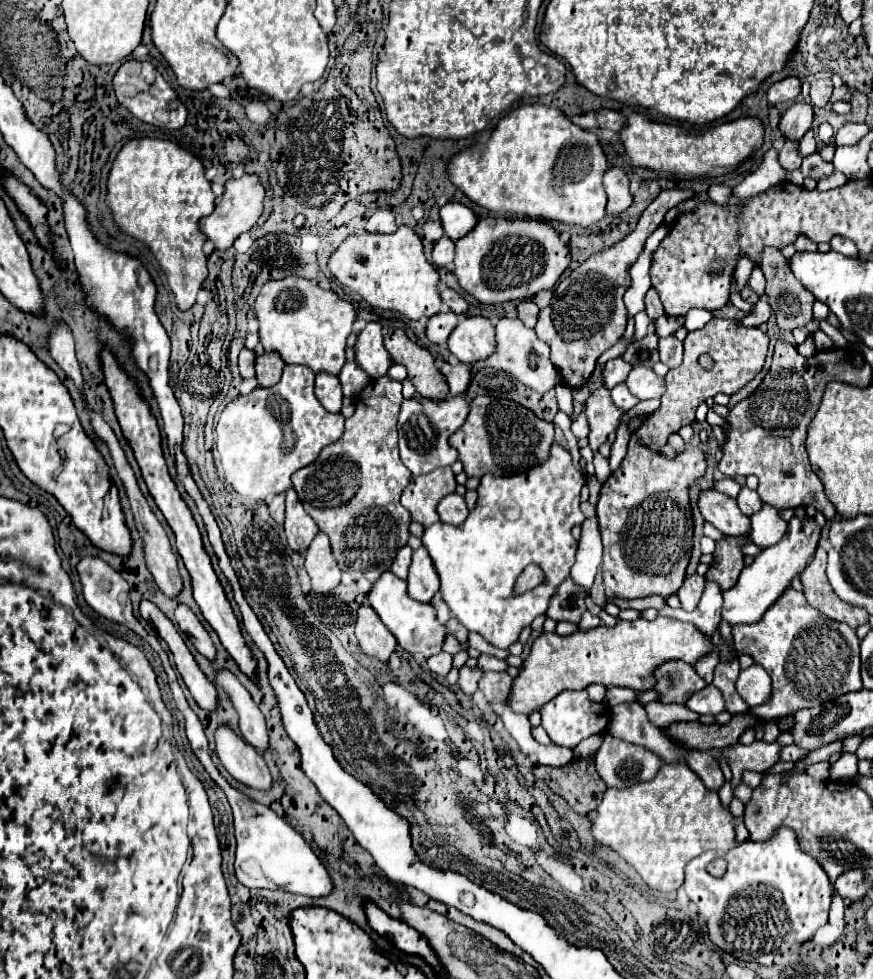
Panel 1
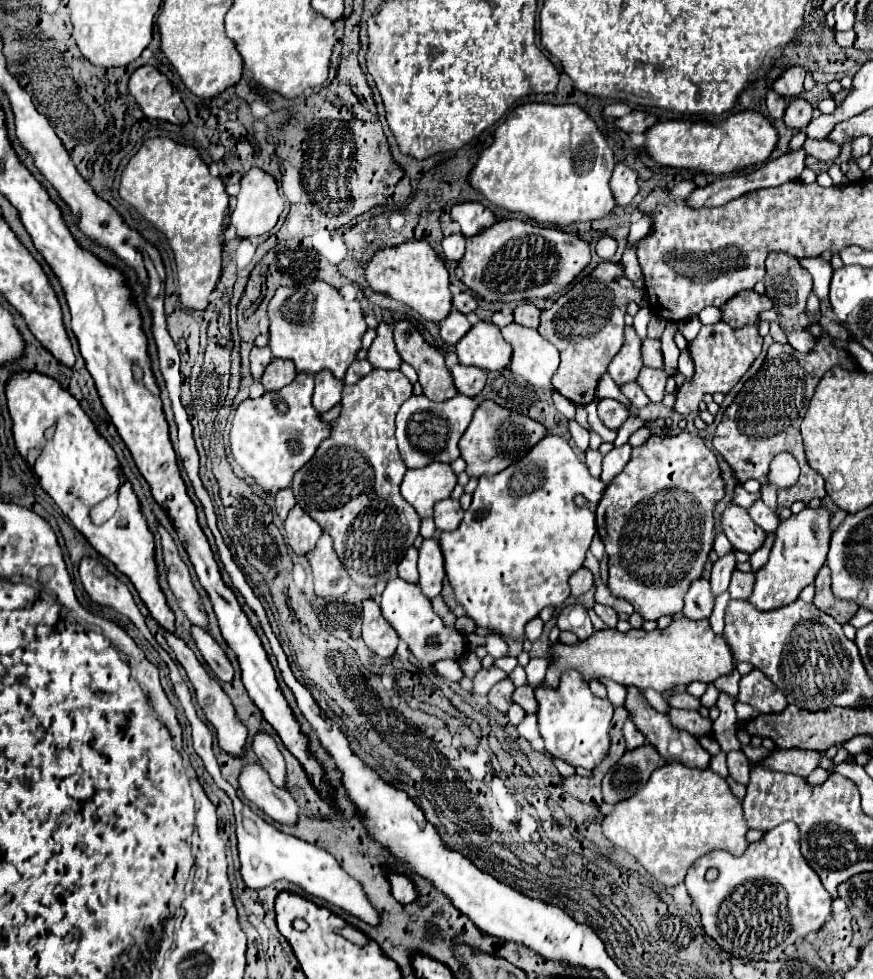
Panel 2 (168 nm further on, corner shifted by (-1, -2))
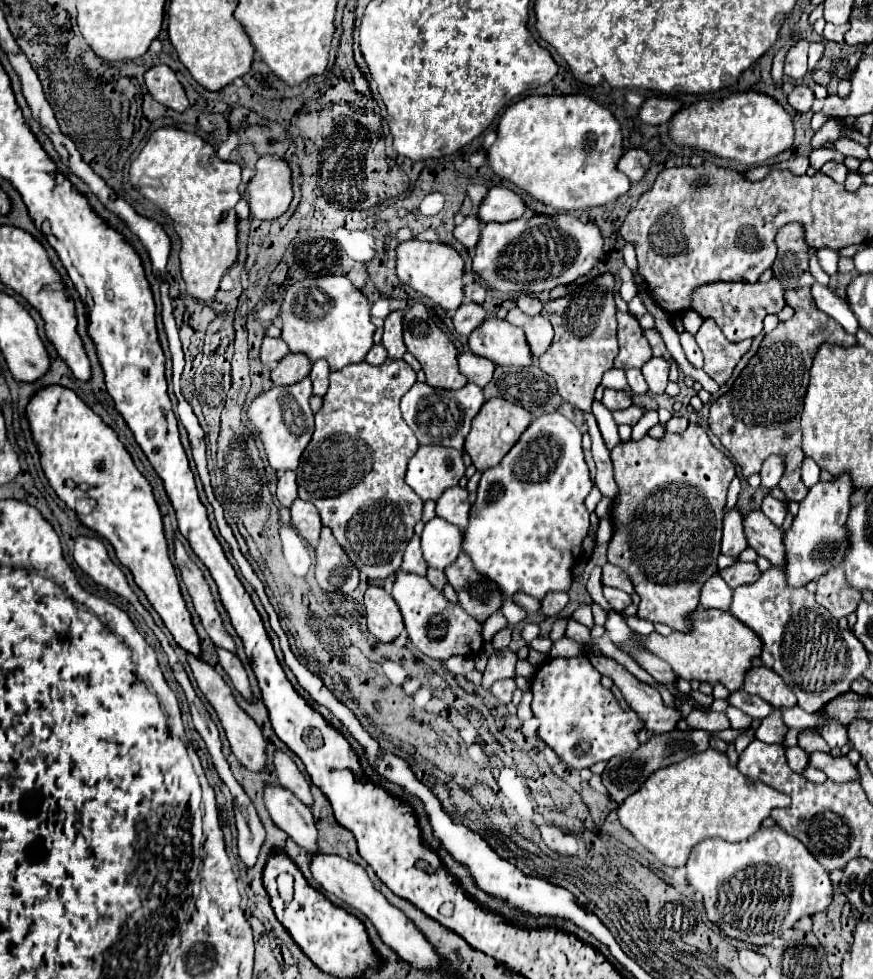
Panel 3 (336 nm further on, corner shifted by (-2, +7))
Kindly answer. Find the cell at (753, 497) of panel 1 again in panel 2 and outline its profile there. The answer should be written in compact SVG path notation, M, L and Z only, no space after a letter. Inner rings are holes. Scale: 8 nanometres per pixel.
M756 500L750 508L748 508L748 514L750 518L766 532L774 532L778 528L778 518L776 514L762 502L762 500Z

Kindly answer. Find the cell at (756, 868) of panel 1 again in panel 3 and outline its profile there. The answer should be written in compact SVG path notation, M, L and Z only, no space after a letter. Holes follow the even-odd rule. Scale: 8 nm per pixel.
M779 825L765 829L761 827L755 835L741 843L729 843L723 839L705 839L697 843L687 859L687 881L703 893L703 903L709 921L719 925L725 935L751 943L751 945L767 945L783 929L793 927L805 915L813 915L825 911L833 899L833 887L829 881L829 873L819 865L819 861L807 851L807 847L793 835L785 833Z

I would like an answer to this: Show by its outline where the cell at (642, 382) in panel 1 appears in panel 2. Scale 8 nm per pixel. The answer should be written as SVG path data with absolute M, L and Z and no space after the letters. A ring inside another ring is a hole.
M642 368L640 376L636 380L644 394L650 398L650 402L660 402L664 398L664 388L666 388L666 372L664 370L654 370L654 368Z

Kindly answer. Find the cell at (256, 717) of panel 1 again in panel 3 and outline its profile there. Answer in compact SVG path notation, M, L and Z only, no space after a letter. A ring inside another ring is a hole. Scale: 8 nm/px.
M281 751L275 753L275 769L277 769L277 775L281 779L281 785L285 789L289 789L291 793L295 793L295 797L301 803L305 803L307 807L311 807L313 795L311 795L311 787L309 787L307 779L297 769L297 765L285 753L281 753Z

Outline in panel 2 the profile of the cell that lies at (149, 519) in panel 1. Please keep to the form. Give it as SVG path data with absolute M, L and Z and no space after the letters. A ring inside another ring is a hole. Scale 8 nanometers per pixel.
M158 524L158 534L162 540L162 552L164 552L164 566L166 566L166 580L168 586L180 606L180 610L188 616L188 620L204 630L208 630L208 620L206 614L202 610L200 604L200 596L196 592L196 588L192 586L192 578L190 572L186 568L186 564L182 562L182 558L178 556L178 548L172 540L172 536L164 530L164 526Z

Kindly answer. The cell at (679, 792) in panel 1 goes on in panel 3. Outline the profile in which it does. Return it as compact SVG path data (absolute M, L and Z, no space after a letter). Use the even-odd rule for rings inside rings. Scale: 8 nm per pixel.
M707 749L681 763L655 771L645 785L619 807L619 821L633 837L663 865L683 867L691 849L709 837L731 843L751 837L775 807L789 807L789 795L777 793L765 783L743 779L743 773L729 763L727 753Z

